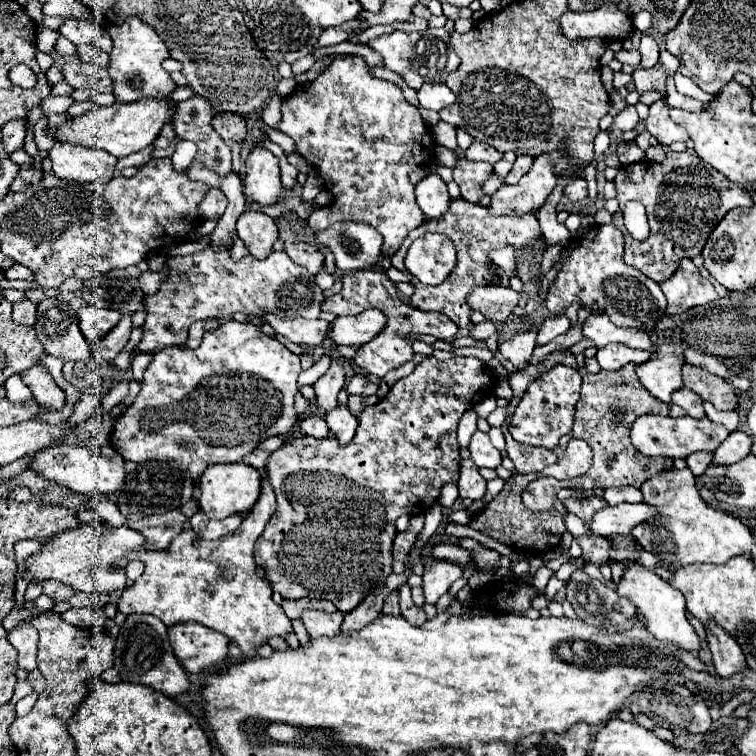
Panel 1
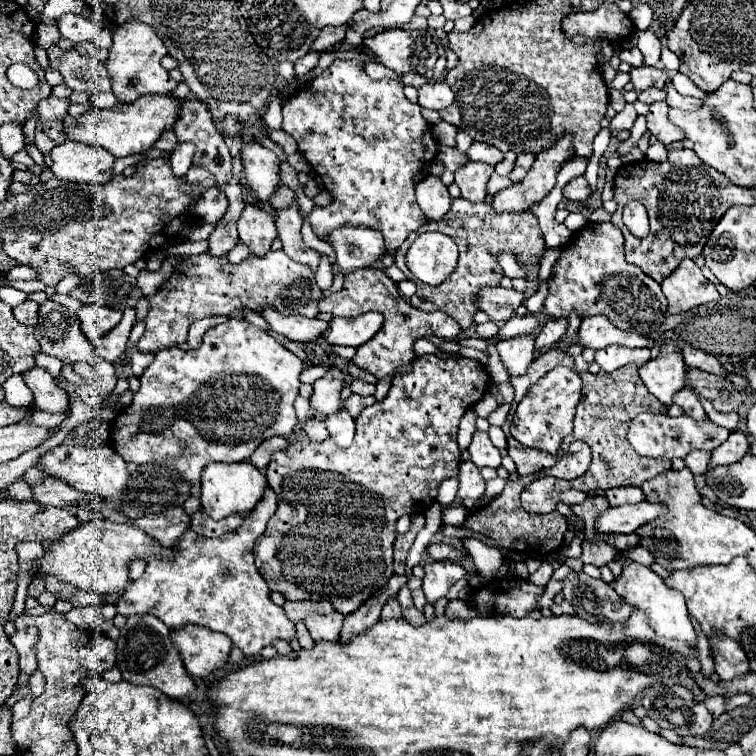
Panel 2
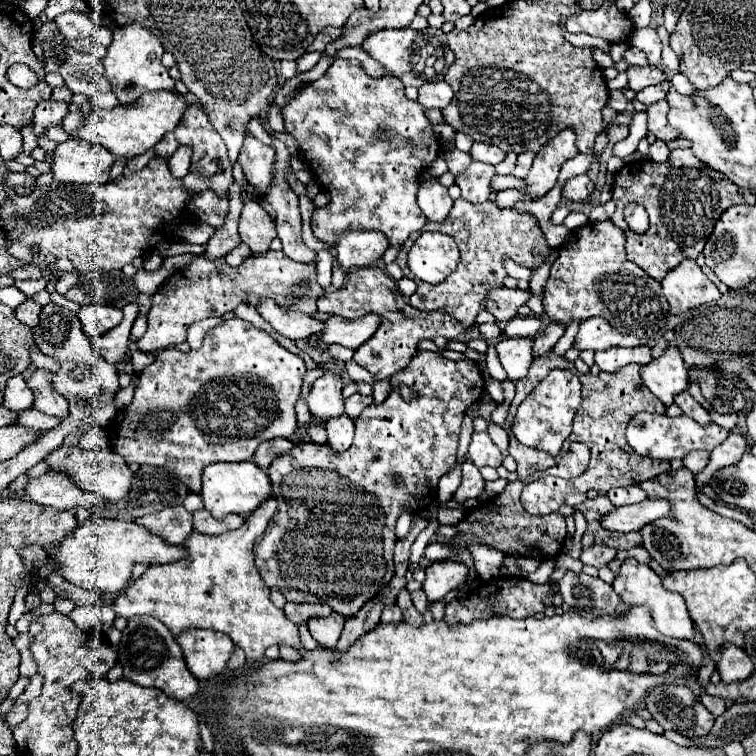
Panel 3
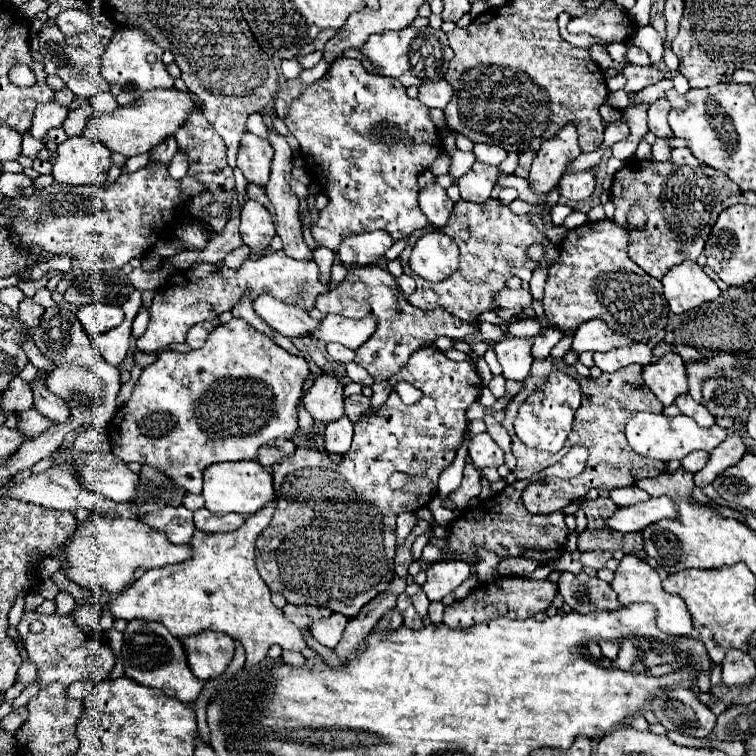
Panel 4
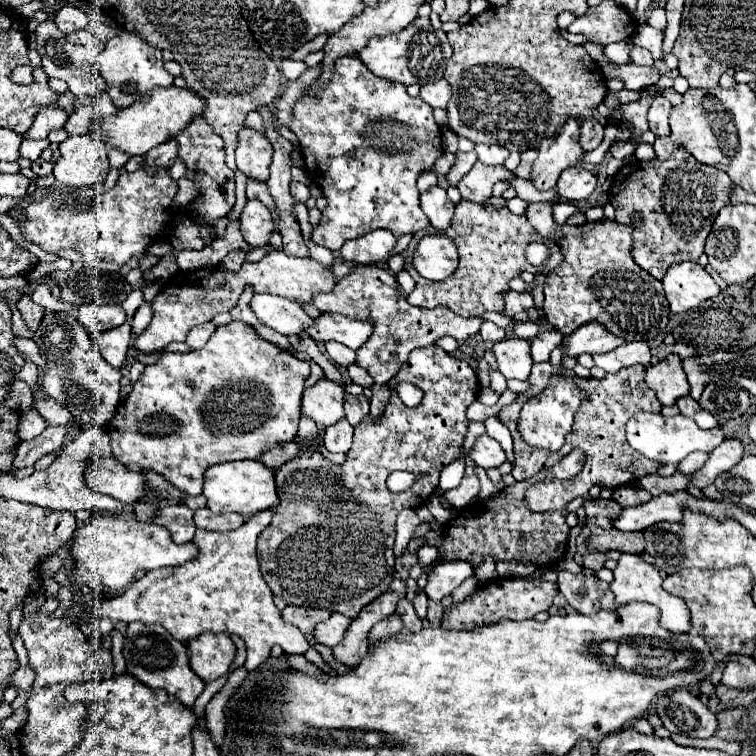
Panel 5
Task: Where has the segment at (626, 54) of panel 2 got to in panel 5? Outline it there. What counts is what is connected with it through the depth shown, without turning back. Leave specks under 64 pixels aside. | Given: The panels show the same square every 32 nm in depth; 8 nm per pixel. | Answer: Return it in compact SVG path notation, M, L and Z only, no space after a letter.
M634 46L632 50L630 50L630 60L634 62L634 64L646 64L646 66L652 66L654 64L654 60L652 60L652 56L648 56L648 52L644 52L644 48L638 48L638 46Z

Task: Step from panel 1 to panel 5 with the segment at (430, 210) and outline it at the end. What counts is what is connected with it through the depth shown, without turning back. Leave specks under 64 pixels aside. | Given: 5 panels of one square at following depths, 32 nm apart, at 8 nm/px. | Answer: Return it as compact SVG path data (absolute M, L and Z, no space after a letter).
M440 186L430 188L428 192L420 194L420 206L424 208L424 214L428 216L430 224L438 230L444 232L444 228L448 228L450 220L452 220L452 212L454 212L454 204L450 202L450 198L446 196L446 190Z

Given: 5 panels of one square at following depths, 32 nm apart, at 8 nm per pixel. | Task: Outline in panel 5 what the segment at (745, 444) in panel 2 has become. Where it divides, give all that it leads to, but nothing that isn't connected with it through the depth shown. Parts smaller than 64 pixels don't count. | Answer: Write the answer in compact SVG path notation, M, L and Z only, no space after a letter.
M726 438L718 448L714 448L710 452L710 458L704 464L704 468L700 468L700 472L692 474L692 484L698 488L712 484L722 472L736 466L740 462L742 454L744 454L742 442L738 438Z

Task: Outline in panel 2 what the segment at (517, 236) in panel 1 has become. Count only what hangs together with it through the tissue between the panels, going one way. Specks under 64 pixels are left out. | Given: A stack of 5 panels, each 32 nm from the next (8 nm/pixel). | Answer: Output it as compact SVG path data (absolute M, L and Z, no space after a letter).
M456 198L452 200L452 206L448 210L448 214L438 220L438 222L424 222L418 230L414 230L406 240L404 244L396 250L394 254L394 264L406 274L410 276L410 270L406 268L406 252L410 248L410 244L414 242L416 236L420 236L424 232L442 232L446 236L450 236L458 250L460 250L460 258L458 258L458 266L454 268L454 272L440 284L440 286L428 286L428 284L422 284L422 282L416 282L418 290L416 294L410 298L412 306L418 308L418 310L424 310L424 312L432 312L432 310L440 310L444 314L448 314L450 318L454 318L460 328L470 328L474 324L472 316L476 314L476 306L472 304L472 292L476 292L476 288L482 288L482 286L496 286L500 284L504 272L502 268L498 266L496 262L496 254L502 252L502 250L512 250L516 254L516 260L522 262L522 264L536 264L546 246L544 246L544 238L542 238L542 232L540 232L540 226L538 226L538 220L532 212L524 212L524 214L496 214L492 212L492 204L474 204L474 202L468 202L464 198Z

